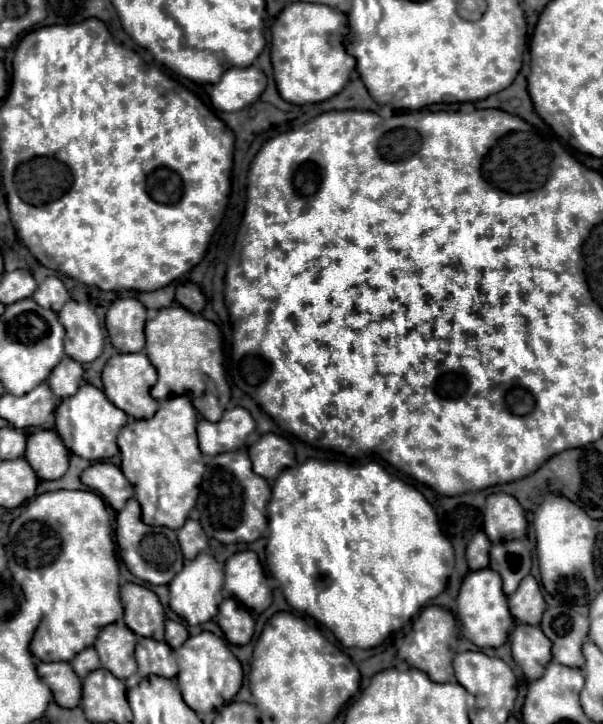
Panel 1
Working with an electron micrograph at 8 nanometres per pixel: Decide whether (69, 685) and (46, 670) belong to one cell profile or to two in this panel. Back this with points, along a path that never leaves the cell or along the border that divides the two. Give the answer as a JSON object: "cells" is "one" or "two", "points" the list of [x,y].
{"cells":"one","points":[[63,669]]}

